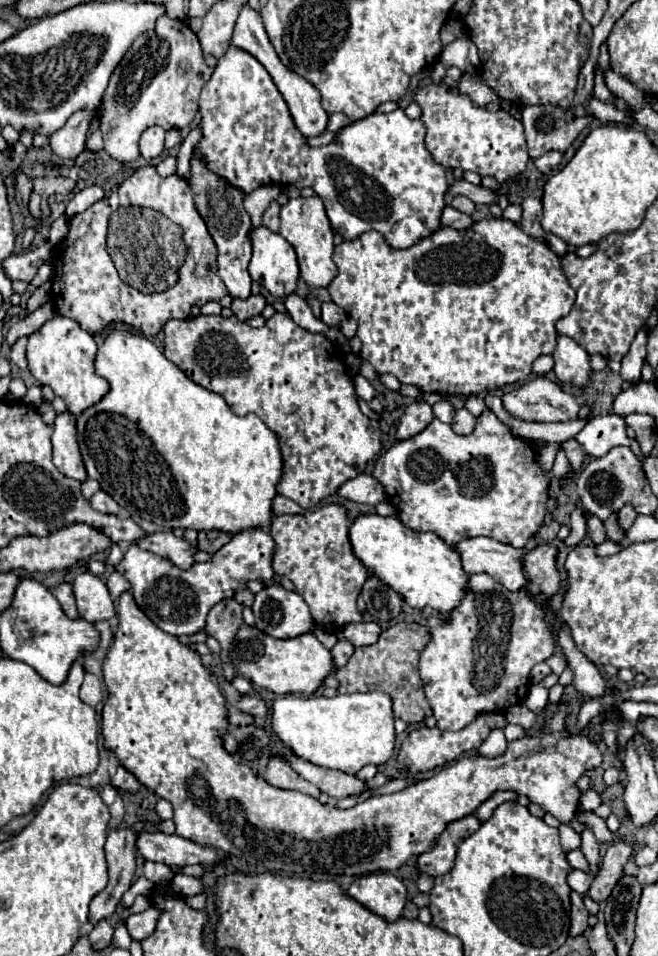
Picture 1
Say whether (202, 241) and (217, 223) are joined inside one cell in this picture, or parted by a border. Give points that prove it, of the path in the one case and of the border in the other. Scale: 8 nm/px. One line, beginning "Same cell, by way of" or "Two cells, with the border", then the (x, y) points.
Two cells, with the border (188, 179), (196, 210), (204, 219), (218, 247), (217, 275), (226, 285), (229, 295)

